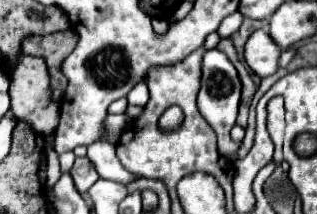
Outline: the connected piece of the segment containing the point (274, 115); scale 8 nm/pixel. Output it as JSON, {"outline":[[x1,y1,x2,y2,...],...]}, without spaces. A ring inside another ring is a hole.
{"outline":[[276,96,269,101,267,113,267,129,275,145,273,161,281,164,284,160,282,145,285,130,284,100,281,96]]}

